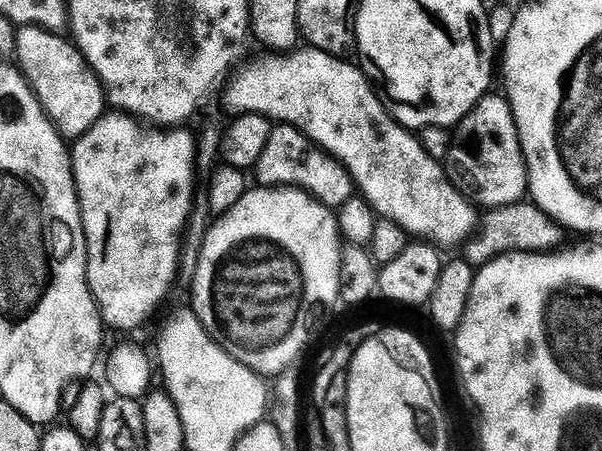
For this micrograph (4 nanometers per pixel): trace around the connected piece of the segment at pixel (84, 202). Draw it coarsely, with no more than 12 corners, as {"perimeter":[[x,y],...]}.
{"perimeter":[[108,111],[71,146],[111,329],[176,277],[196,138]]}

